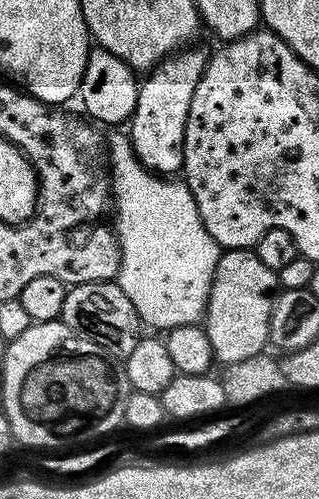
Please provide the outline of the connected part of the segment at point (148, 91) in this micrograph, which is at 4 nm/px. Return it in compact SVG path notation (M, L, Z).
M187 46L158 61L138 85L136 110L128 121L128 139L138 161L155 174L178 174L182 170L188 110L192 110L192 94L200 86L208 59L208 52L194 47Z

